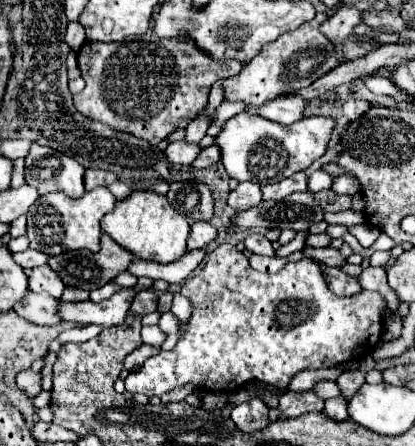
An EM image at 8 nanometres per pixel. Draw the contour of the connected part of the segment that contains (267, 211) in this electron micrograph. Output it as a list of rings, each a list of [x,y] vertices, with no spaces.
[[[293,192],[285,200],[261,200],[251,210],[237,212],[231,222],[239,230],[253,228],[279,228],[279,230],[307,230],[311,224],[321,222],[323,208],[315,202],[313,192]]]

